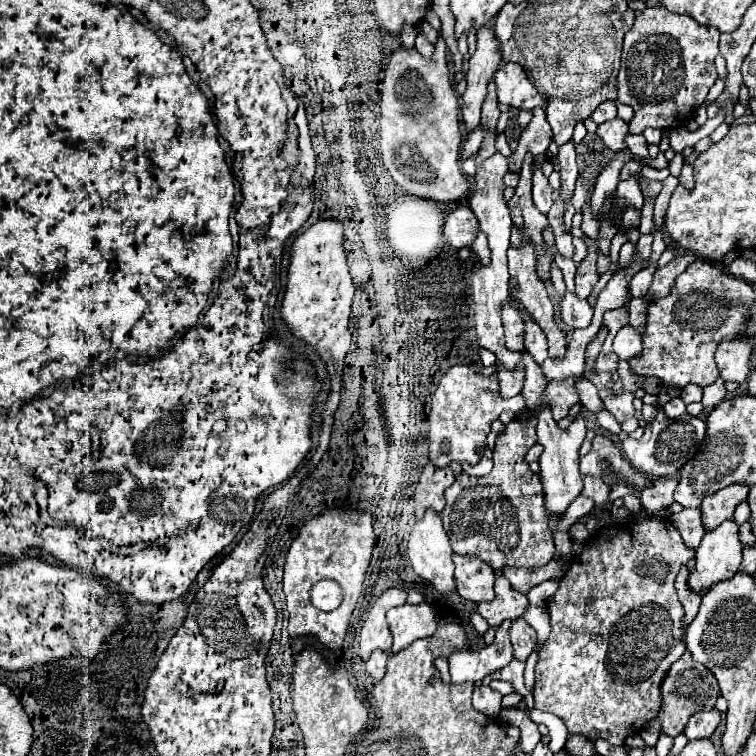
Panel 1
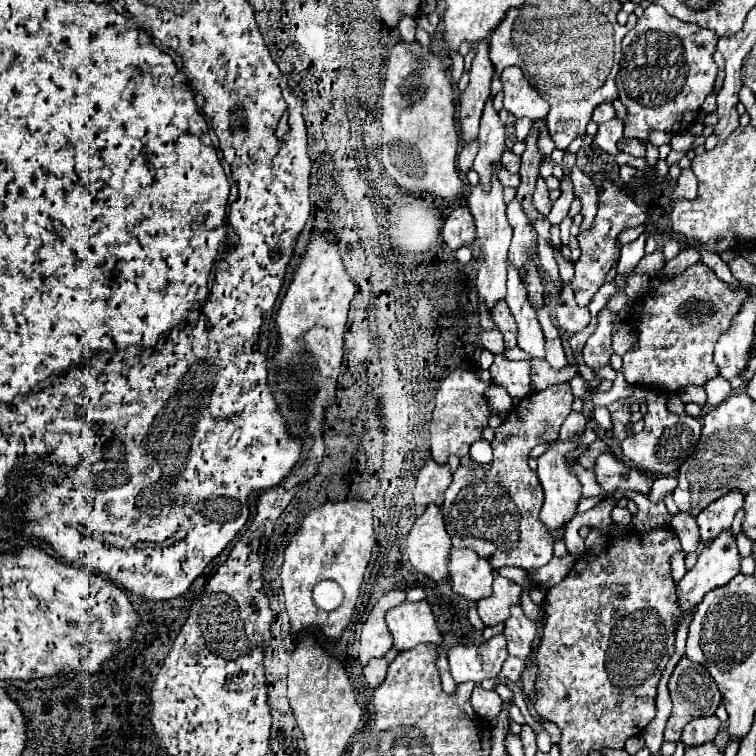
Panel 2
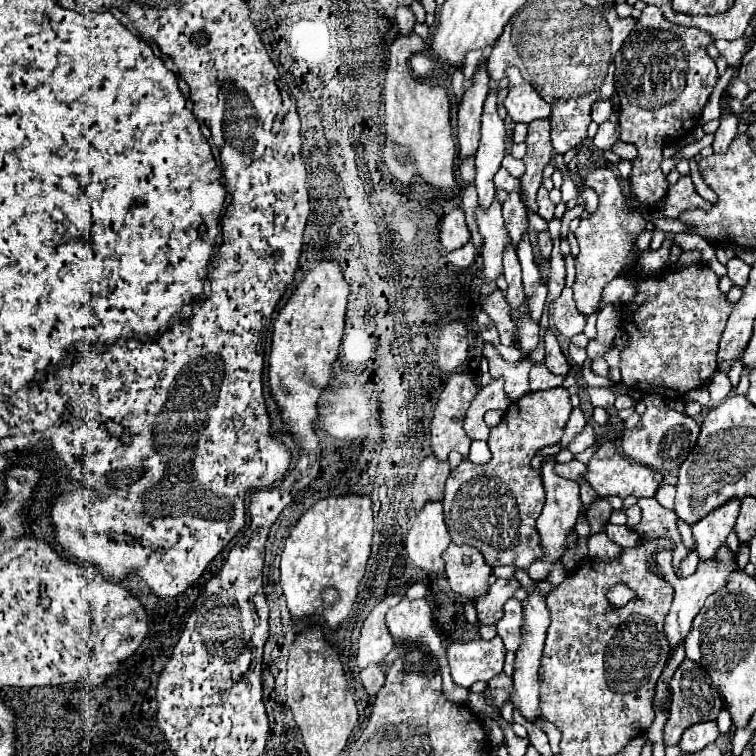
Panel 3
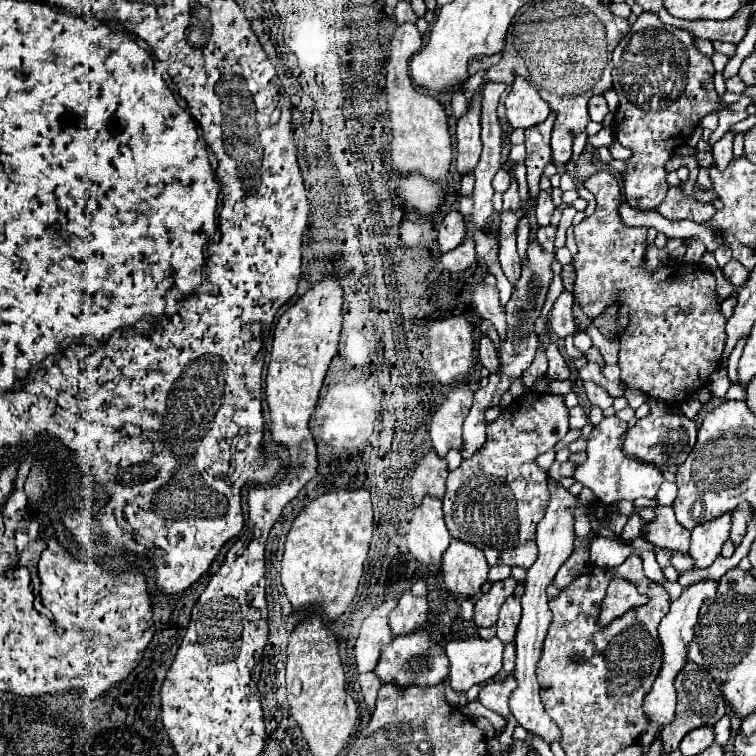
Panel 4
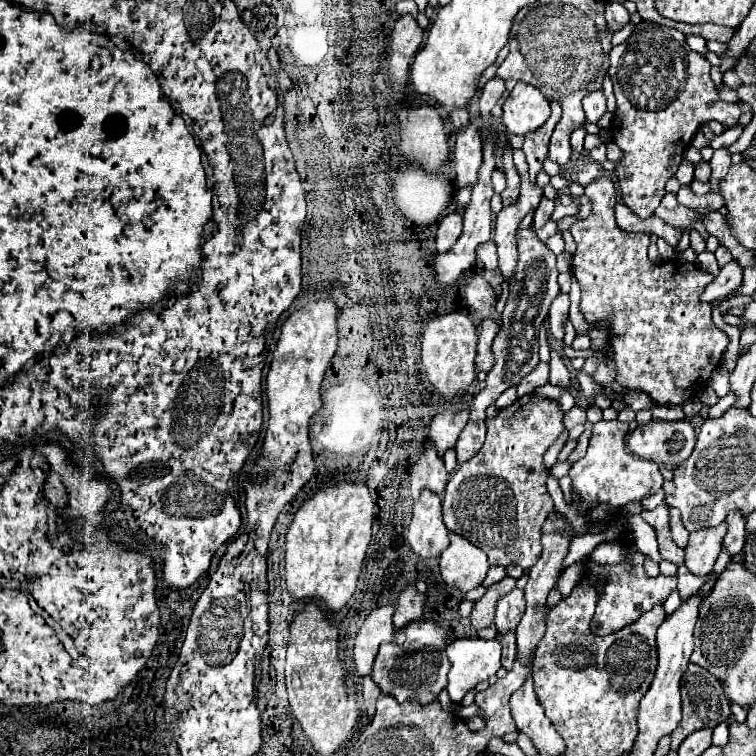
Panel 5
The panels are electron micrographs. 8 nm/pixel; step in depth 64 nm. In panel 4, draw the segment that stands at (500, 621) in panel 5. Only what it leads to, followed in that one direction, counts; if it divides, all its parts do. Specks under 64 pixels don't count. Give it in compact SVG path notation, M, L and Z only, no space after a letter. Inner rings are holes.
M510 596L502 608L500 608L500 614L498 614L498 638L508 644L514 640L516 636L516 626L520 622L520 598L518 596Z

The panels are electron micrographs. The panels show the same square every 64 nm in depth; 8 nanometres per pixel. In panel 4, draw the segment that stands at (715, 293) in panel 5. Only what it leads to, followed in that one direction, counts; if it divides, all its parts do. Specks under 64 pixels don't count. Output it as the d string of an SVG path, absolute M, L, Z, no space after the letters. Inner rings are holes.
M730 260L724 268L722 268L724 276L734 284L734 286L742 286L746 282L746 276L748 276L748 270L738 262L738 260Z

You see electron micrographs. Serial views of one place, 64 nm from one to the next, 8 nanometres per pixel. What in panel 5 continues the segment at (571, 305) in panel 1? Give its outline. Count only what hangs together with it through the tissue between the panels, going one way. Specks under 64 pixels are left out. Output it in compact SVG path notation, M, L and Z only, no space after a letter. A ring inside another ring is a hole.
M558 294L550 306L550 312L548 312L548 328L550 328L550 334L556 338L556 340L562 340L564 338L564 324L568 320L568 308L570 308L570 298L568 294Z

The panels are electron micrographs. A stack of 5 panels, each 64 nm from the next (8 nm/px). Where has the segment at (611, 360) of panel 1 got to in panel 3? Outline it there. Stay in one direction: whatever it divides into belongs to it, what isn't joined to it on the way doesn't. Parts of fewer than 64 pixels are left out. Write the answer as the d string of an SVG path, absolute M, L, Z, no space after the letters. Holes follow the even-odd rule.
M604 304L597 316L596 340L590 340L590 344L586 348L588 350L588 364L596 356L604 356L604 352L610 348L610 344L616 337L621 323L621 312L619 313L612 304Z

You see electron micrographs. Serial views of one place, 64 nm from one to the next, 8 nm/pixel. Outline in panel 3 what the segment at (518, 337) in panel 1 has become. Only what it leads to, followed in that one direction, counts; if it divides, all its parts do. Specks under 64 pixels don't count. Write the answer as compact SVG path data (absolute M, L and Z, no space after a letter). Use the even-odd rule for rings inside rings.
M494 290L490 296L480 298L480 306L494 320L494 324L498 328L498 334L500 334L500 342L504 346L512 346L514 322L510 320L510 306L506 306L506 300L504 300L502 292Z

